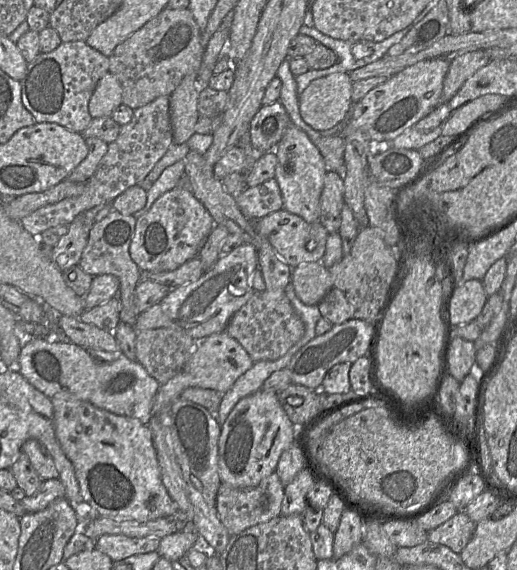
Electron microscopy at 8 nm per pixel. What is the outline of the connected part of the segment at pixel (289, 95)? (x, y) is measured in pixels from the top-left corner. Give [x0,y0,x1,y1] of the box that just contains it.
[277,58,350,137]

